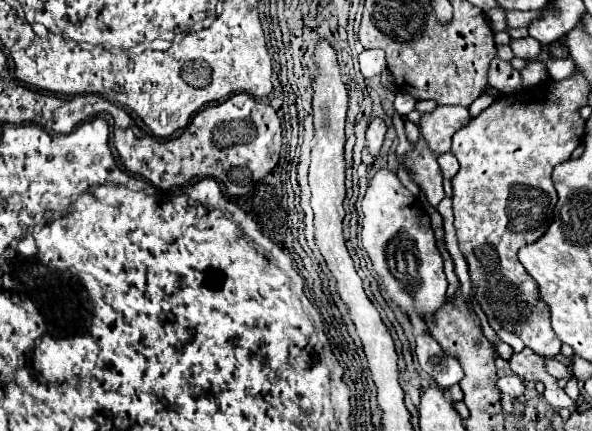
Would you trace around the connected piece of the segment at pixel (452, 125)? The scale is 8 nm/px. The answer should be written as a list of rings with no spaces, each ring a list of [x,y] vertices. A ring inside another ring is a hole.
[[[443,105],[437,107],[431,113],[425,113],[421,117],[421,135],[429,149],[435,155],[447,153],[451,149],[451,137],[455,131],[459,131],[463,125],[469,123],[469,111],[465,107],[455,105]]]

